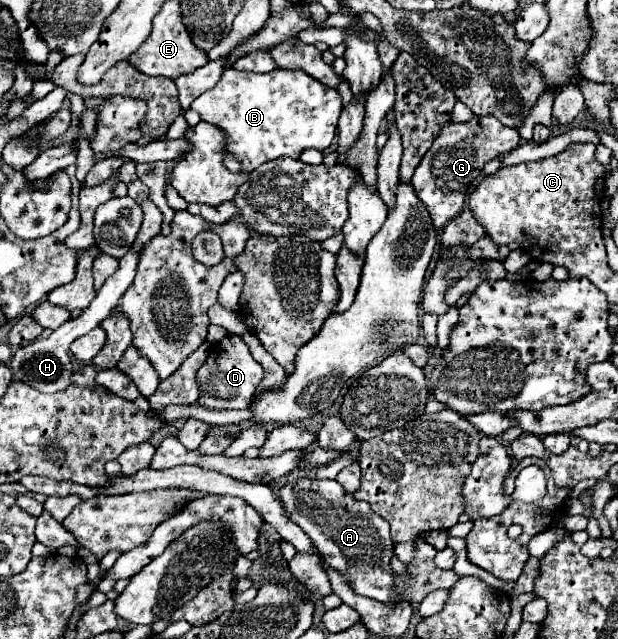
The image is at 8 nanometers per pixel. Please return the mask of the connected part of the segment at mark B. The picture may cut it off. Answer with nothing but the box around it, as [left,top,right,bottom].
[190,68,342,172]

